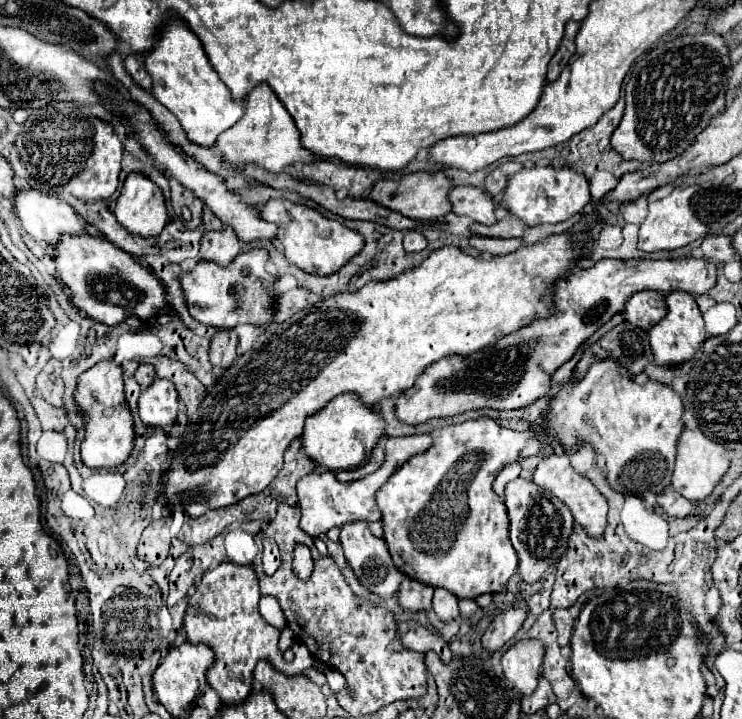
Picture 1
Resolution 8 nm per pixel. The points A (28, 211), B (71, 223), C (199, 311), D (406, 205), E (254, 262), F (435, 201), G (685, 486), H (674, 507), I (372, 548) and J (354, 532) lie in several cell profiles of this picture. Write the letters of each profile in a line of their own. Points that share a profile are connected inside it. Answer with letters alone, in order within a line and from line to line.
A B
C E
D F
G
H
I J

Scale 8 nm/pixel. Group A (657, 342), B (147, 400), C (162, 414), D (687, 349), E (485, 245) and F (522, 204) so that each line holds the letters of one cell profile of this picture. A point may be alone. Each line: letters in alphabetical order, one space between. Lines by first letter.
A D
B C
E
F

